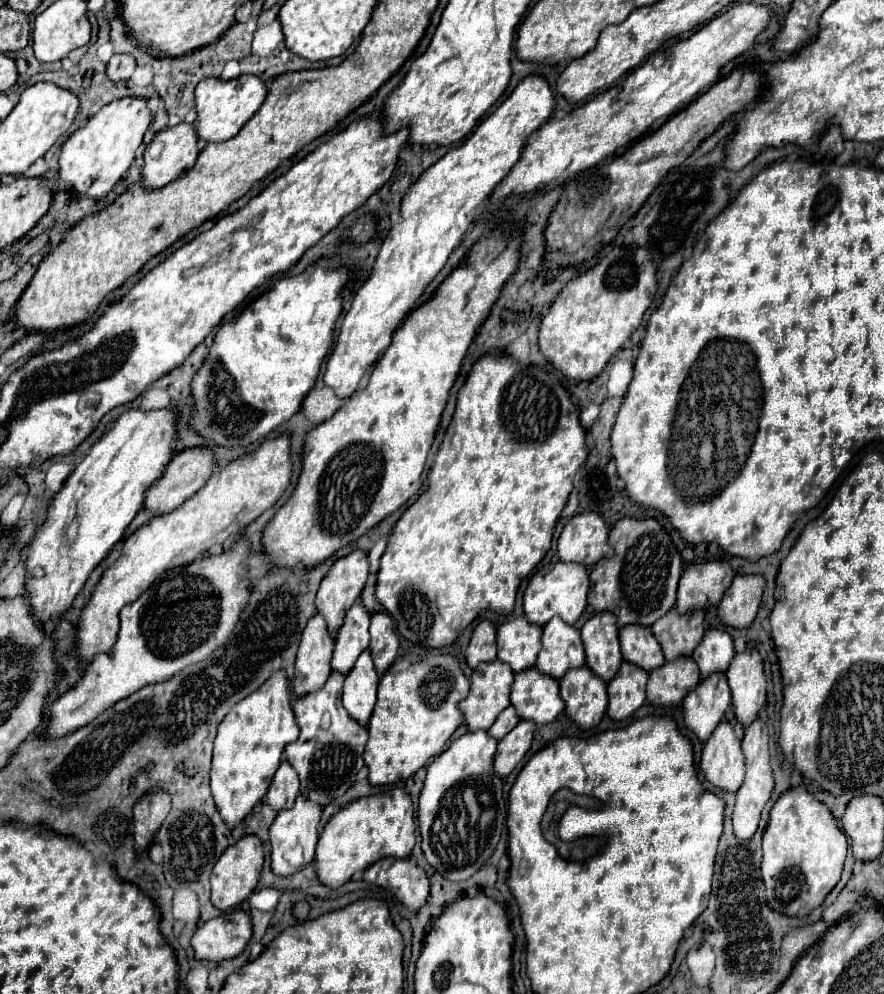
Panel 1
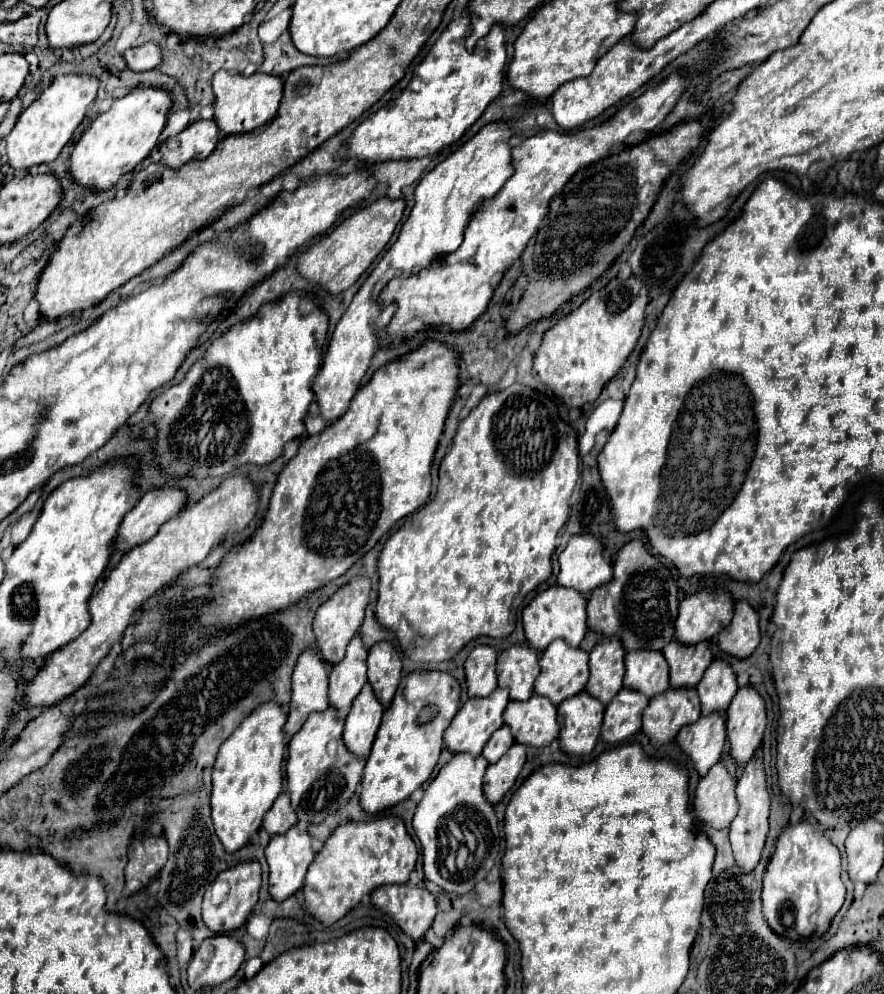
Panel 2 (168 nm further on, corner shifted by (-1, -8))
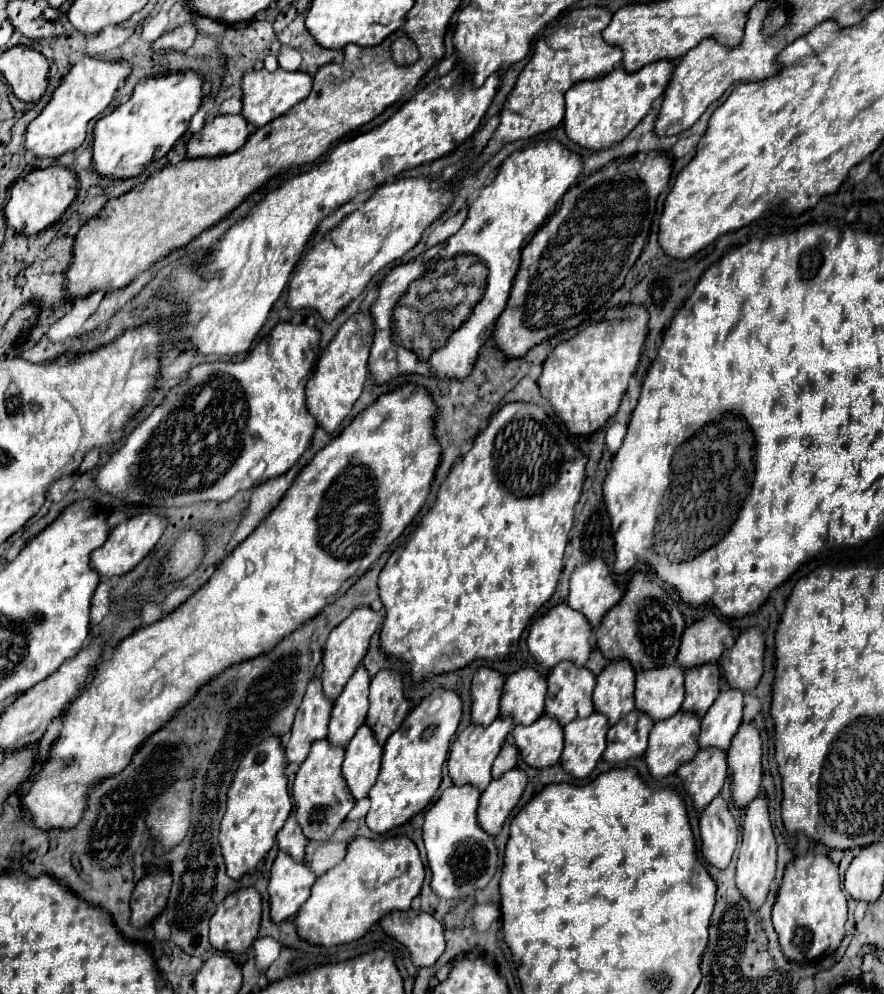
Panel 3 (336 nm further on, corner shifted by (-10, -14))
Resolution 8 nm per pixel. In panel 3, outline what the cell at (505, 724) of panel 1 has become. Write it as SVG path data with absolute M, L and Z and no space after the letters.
M505 744L499 752L499 756L495 758L493 762L493 778L499 778L503 776L507 770L513 770L517 766L517 760L519 760L519 752L515 746L509 746Z

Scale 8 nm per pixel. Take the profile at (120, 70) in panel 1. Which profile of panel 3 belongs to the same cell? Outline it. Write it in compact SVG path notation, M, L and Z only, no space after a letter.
M187 22L171 32L165 32L163 36L159 36L155 42L153 42L153 48L159 52L159 50L179 50L179 52L187 52L191 46L193 46L193 40L197 36L197 28L195 24Z

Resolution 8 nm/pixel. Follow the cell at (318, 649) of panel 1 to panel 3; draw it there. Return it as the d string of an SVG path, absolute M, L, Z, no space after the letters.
M319 678L311 680L307 694L301 702L301 708L297 712L291 738L285 746L287 762L301 764L307 758L311 744L321 738L327 738L327 724L331 718L331 710L333 704L325 698L321 680Z

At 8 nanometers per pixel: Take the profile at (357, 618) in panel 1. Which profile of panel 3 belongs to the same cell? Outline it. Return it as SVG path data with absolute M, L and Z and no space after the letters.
M359 666L341 696L335 700L327 736L333 746L345 748L347 742L355 736L355 730L365 722L369 708L369 684L371 678L365 666Z

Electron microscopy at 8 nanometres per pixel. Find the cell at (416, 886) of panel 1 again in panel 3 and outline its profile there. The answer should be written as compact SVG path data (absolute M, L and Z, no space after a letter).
M423 910L391 912L381 922L385 934L401 942L417 968L431 968L445 952L443 926Z

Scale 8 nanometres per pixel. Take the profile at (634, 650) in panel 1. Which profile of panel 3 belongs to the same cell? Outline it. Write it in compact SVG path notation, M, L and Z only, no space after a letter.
M663 666L637 674L635 708L647 714L653 722L671 718L681 710L685 688L685 672L679 666Z

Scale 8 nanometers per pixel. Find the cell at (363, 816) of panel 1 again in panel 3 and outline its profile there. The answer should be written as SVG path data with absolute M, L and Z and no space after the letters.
M397 836L383 842L369 840L369 838L355 838L349 842L345 858L325 874L317 877L307 902L297 912L297 918L295 918L297 934L309 944L325 946L325 948L359 940L385 914L395 910L409 910L413 898L421 890L423 878L425 878L425 868L423 868L419 850L407 836Z

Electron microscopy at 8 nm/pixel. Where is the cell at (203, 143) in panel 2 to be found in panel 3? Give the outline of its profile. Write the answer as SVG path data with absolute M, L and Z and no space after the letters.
M241 114L215 116L213 122L207 122L199 132L199 138L193 138L187 144L191 158L201 156L225 156L239 150L249 138L249 122Z

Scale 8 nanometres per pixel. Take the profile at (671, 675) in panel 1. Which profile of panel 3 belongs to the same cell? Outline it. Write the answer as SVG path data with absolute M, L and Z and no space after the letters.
M683 710L677 712L673 718L655 722L655 726L649 734L649 748L645 752L645 762L647 762L649 772L655 780L661 780L669 774L675 774L681 764L689 762L697 754L697 750L699 750L699 746L697 746L699 726L701 726L701 720L695 714L683 712Z

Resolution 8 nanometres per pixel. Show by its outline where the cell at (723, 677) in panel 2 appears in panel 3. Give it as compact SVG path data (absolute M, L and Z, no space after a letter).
M723 690L701 720L701 734L697 738L699 748L717 748L727 752L737 728L741 726L741 714L743 694L737 690Z

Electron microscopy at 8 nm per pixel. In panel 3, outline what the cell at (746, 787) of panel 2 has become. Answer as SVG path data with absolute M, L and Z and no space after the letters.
M763 796L755 798L747 810L745 810L745 820L743 820L743 846L739 850L739 860L737 860L737 888L745 900L749 900L749 906L757 912L761 904L765 902L769 894L769 886L775 878L775 868L777 868L777 844L773 836L773 828L769 822L767 814L767 800Z

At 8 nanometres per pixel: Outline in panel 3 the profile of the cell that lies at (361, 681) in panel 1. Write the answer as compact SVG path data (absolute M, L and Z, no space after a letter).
M361 726L347 746L341 770L347 788L355 800L365 798L371 786L375 784L379 774L381 754L383 748L377 744L375 734L367 726Z

